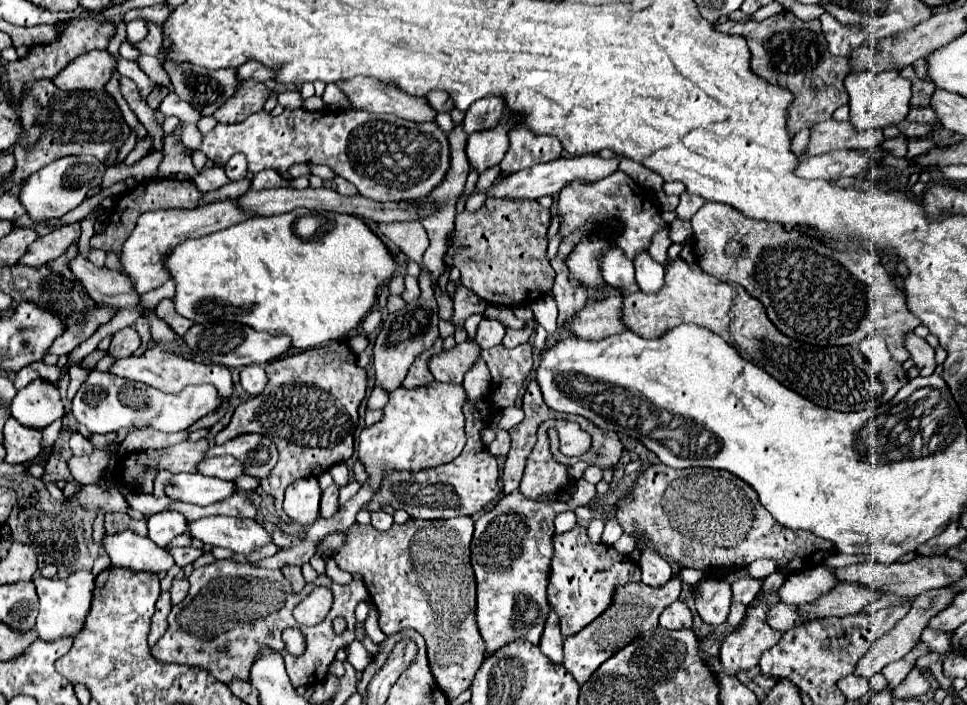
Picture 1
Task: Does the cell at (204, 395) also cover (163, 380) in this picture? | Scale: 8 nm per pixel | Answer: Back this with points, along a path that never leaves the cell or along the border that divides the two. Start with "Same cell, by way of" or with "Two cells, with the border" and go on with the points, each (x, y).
Two cells, with the border (109, 371), (128, 380), (143, 382), (169, 395), (178, 395), (187, 387), (209, 384), (215, 388), (219, 399), (223, 399), (223, 401)

